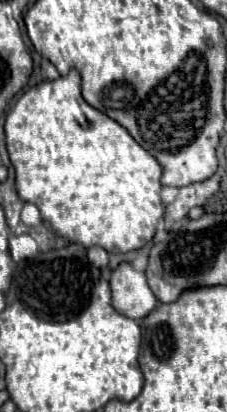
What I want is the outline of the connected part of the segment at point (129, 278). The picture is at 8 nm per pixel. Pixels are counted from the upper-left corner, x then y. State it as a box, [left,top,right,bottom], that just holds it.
[111,264,157,320]

